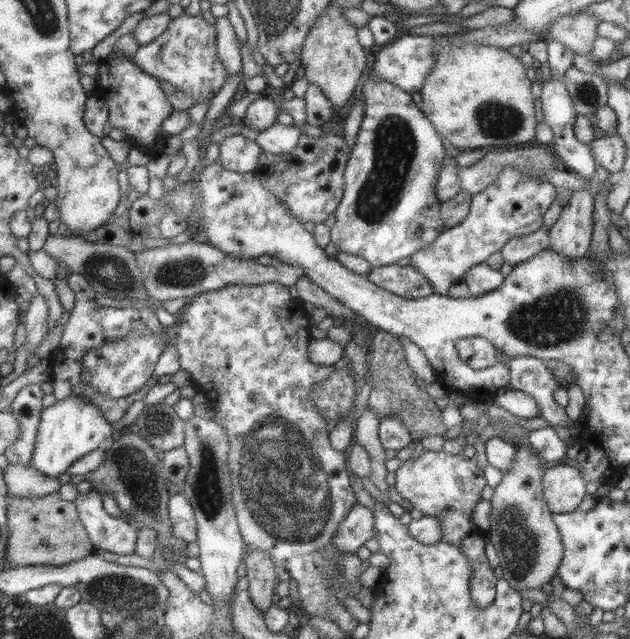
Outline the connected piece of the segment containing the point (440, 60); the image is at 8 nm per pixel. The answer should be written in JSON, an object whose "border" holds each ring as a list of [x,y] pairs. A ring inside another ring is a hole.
{"border":[[[440,38],[433,51],[432,69],[429,69],[418,91],[421,97],[419,110],[430,120],[441,137],[448,139],[460,151],[478,148],[502,149],[503,146],[514,146],[518,143],[529,144],[535,139],[537,126],[530,84],[520,60],[505,49]]]}

